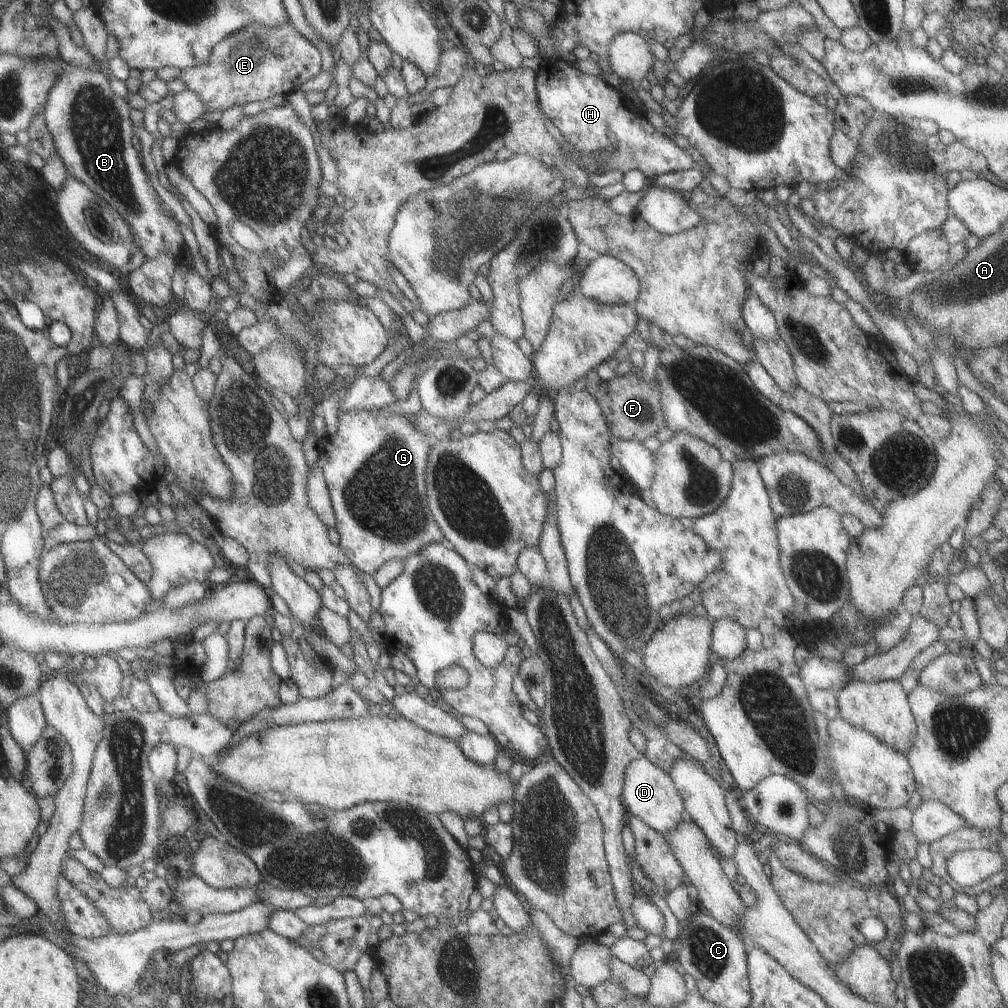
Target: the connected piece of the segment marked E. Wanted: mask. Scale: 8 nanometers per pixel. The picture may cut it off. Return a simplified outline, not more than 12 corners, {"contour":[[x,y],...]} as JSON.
{"contour":[[288,22],[253,23],[179,78],[206,111],[287,95],[320,70]]}

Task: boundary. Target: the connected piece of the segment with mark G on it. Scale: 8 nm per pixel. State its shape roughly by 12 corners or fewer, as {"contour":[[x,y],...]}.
{"contour":[[346,410],[316,443],[338,547],[371,576],[444,537],[412,416]]}

